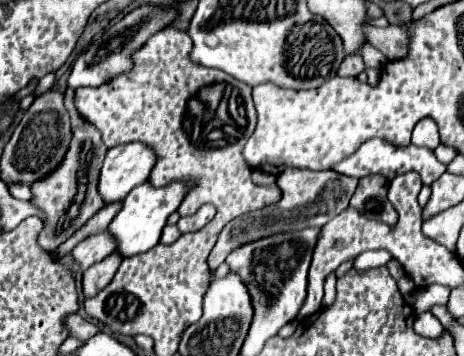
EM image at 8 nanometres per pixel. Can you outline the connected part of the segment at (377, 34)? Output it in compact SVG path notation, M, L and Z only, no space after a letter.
M364 24L366 40L378 48L386 58L400 58L406 54L408 38L400 26L388 26L388 28L376 28L372 24Z

